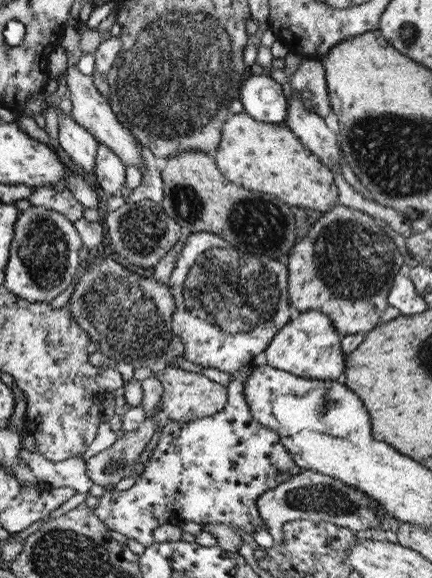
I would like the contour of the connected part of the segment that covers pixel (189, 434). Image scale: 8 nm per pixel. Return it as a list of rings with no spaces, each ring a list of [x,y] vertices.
[[[251,360],[238,371],[227,373],[227,401],[218,413],[188,423],[172,420],[166,422],[157,432],[159,438],[150,452],[148,461],[144,466],[139,465],[134,473],[135,482],[130,488],[122,491],[113,488],[103,490],[103,494],[98,497],[100,502],[93,512],[108,529],[131,537],[142,547],[148,547],[153,542],[152,529],[166,521],[178,525],[183,521],[192,521],[200,525],[222,523],[233,531],[242,529],[250,535],[259,527],[265,528],[268,532],[267,525],[256,509],[258,496],[300,473],[302,469],[293,462],[276,433],[252,419],[248,403],[244,400],[243,383],[254,366]]]

